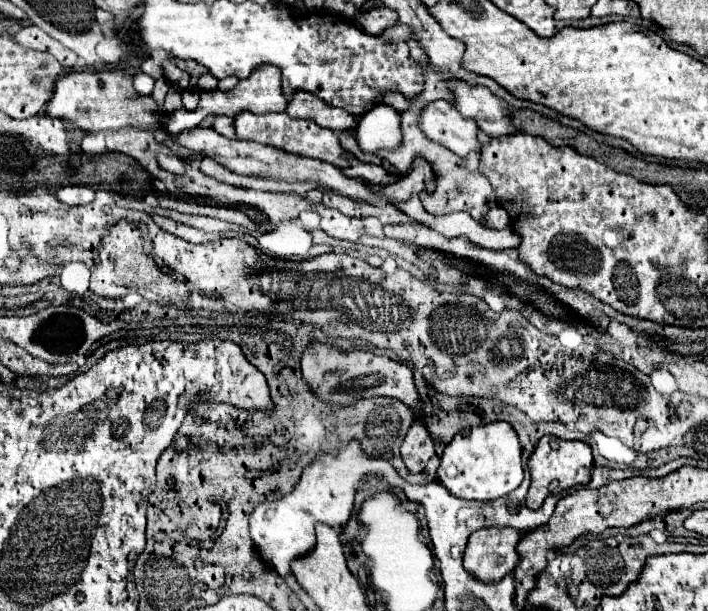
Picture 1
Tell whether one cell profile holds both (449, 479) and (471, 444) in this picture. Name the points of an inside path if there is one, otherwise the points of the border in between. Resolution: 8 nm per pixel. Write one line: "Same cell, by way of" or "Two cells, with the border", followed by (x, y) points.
Same cell, by way of (466, 480)

